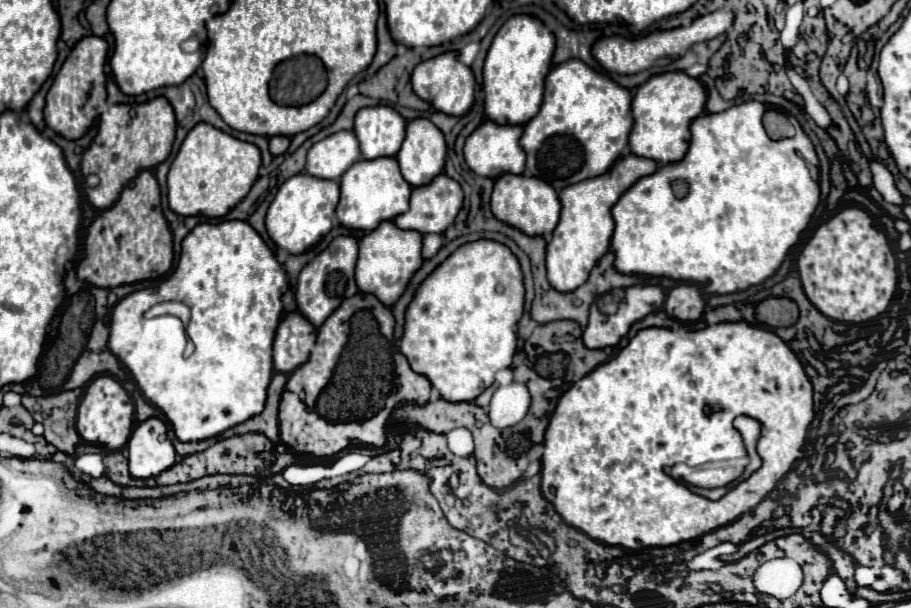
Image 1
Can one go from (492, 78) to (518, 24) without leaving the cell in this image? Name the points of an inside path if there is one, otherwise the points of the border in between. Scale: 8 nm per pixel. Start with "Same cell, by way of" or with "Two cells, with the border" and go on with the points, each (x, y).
Same cell, by way of (488, 66), (502, 58), (523, 46), (516, 35)

